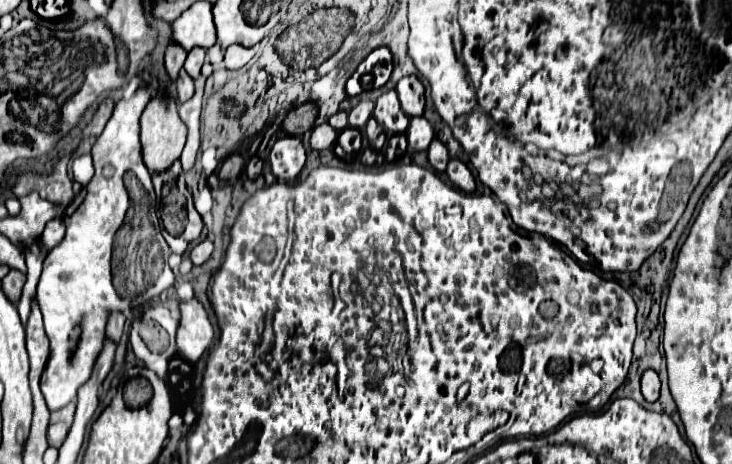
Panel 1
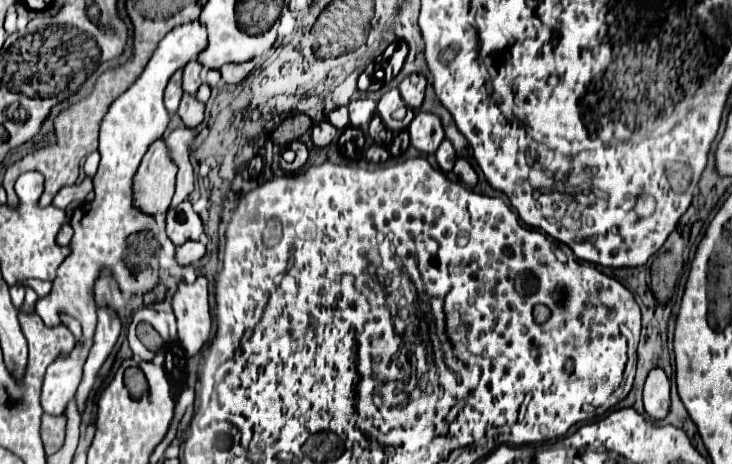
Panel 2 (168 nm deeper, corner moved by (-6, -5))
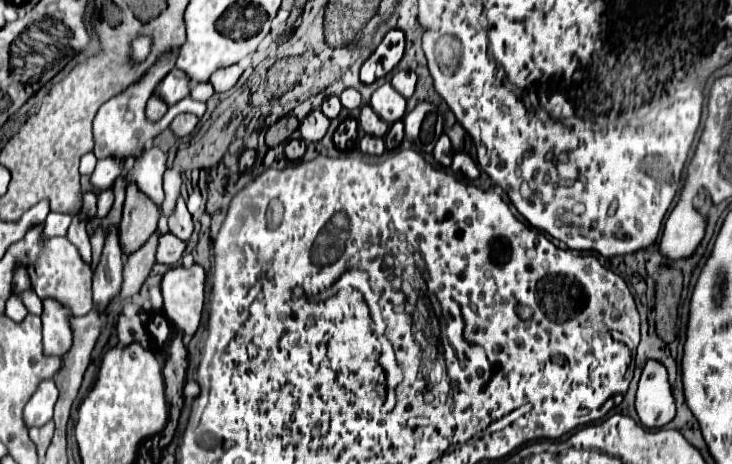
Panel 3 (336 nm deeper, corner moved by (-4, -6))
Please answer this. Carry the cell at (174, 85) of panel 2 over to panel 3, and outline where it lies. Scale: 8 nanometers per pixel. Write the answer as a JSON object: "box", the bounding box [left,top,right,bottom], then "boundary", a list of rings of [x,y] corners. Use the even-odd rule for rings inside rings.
{"box":[147,95,167,121],"boundary":[[[153,95],[151,101],[147,103],[147,117],[149,117],[151,121],[157,121],[157,119],[161,119],[165,113],[167,113],[167,103],[163,101],[161,95]]]}

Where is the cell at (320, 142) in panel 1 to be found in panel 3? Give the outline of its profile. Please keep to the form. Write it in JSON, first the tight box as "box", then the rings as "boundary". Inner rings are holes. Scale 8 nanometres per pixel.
{"box":[299,109,329,143],"boundary":[[[315,109],[311,111],[303,121],[301,121],[301,127],[299,127],[299,133],[303,137],[303,141],[307,143],[317,143],[325,137],[329,129],[329,119],[321,113],[321,109]]]}

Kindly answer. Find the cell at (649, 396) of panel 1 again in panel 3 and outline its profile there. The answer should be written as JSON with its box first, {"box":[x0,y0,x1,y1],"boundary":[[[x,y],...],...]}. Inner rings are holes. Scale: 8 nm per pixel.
{"box":[635,361,675,429],"boundary":[[[647,361],[637,389],[635,409],[641,423],[659,429],[675,417],[675,401],[667,381],[667,369],[659,361]]]}

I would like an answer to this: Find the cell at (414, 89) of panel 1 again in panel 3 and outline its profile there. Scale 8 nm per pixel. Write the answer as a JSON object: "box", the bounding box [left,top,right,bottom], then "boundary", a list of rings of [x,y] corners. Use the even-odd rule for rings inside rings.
{"box":[391,71,417,97],"boundary":[[[397,71],[391,79],[391,85],[405,97],[413,97],[415,93],[415,85],[417,85],[417,75],[413,71]]]}

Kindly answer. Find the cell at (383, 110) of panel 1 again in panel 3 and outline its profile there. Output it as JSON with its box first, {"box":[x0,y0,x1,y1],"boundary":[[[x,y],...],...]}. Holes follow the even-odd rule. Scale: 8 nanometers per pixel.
{"box":[369,83,407,125],"boundary":[[[385,83],[385,85],[381,85],[381,87],[373,93],[369,105],[373,107],[373,111],[375,111],[381,119],[385,119],[385,123],[393,125],[395,121],[399,121],[399,119],[405,117],[405,105],[407,105],[407,101],[405,101],[403,95],[399,95],[399,93],[391,87],[391,83]]]}

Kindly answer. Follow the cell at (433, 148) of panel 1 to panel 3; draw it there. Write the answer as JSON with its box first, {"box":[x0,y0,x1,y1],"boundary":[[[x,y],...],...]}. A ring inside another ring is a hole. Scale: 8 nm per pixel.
{"box":[433,135,453,167],"boundary":[[[441,135],[439,143],[435,145],[433,149],[433,157],[437,163],[441,163],[443,167],[449,167],[451,165],[451,159],[453,159],[453,149],[451,149],[451,141],[447,135]]]}

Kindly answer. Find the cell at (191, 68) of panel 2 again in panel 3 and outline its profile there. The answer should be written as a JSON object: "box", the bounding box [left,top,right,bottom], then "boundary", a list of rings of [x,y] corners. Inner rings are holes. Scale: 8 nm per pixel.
{"box":[157,69,191,105],"boundary":[[[171,69],[169,75],[159,83],[157,91],[161,93],[161,97],[165,99],[167,105],[175,105],[191,93],[191,79],[187,79],[187,75],[183,75],[183,71]]]}

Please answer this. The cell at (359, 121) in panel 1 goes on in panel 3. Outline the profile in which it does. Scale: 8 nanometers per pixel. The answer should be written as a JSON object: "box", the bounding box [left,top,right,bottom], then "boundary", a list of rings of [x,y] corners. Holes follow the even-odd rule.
{"box":[339,89,363,117],"boundary":[[[345,89],[339,99],[341,99],[343,107],[345,107],[347,111],[351,111],[353,117],[359,117],[359,107],[363,107],[363,101],[361,101],[359,91],[355,91],[355,89]]]}

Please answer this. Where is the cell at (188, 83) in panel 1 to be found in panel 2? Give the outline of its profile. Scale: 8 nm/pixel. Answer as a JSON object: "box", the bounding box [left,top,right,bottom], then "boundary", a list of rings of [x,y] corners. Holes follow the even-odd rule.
{"box":[177,94,205,128],"boundary":[[[183,94],[177,114],[181,116],[181,120],[187,128],[197,128],[203,122],[203,110],[205,110],[205,106],[201,102],[197,102],[195,96]]]}

